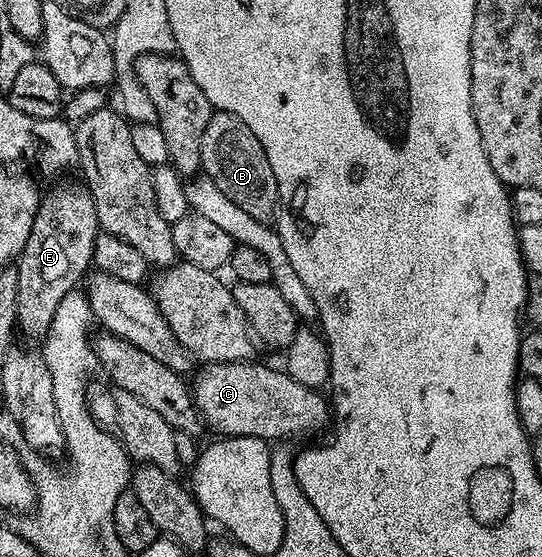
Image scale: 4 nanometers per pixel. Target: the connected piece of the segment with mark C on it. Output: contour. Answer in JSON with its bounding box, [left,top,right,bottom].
[192,360,331,443]

